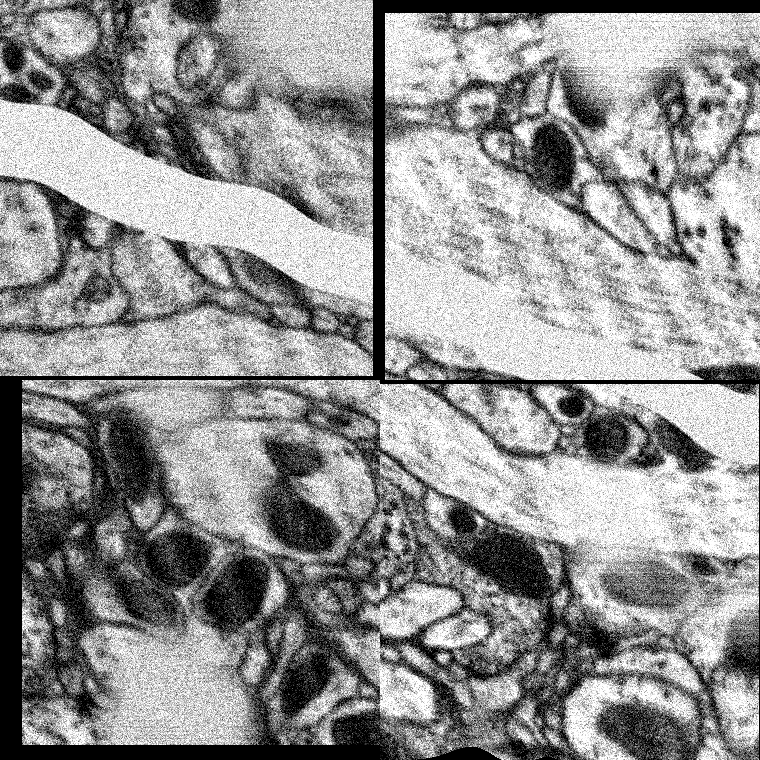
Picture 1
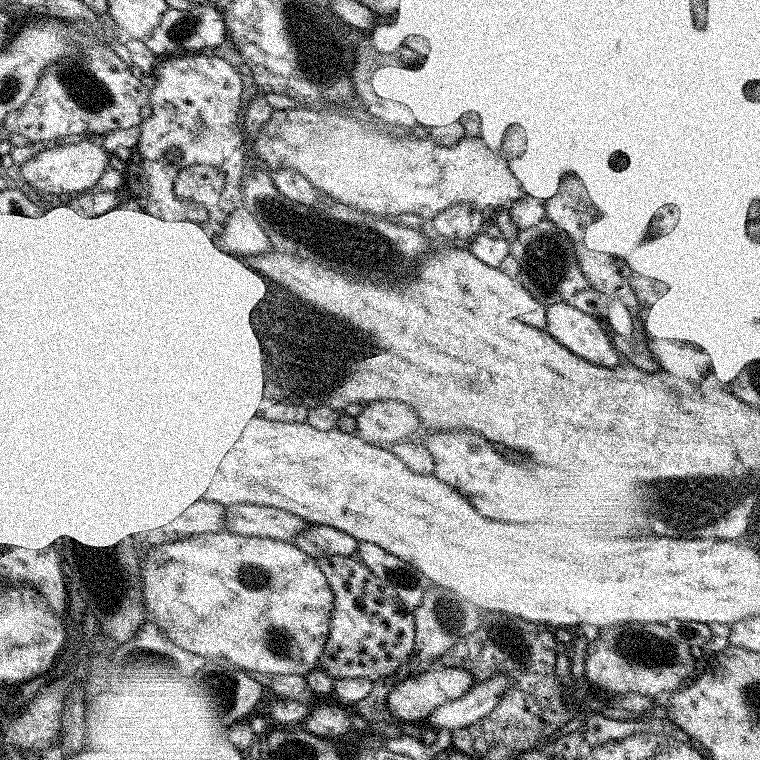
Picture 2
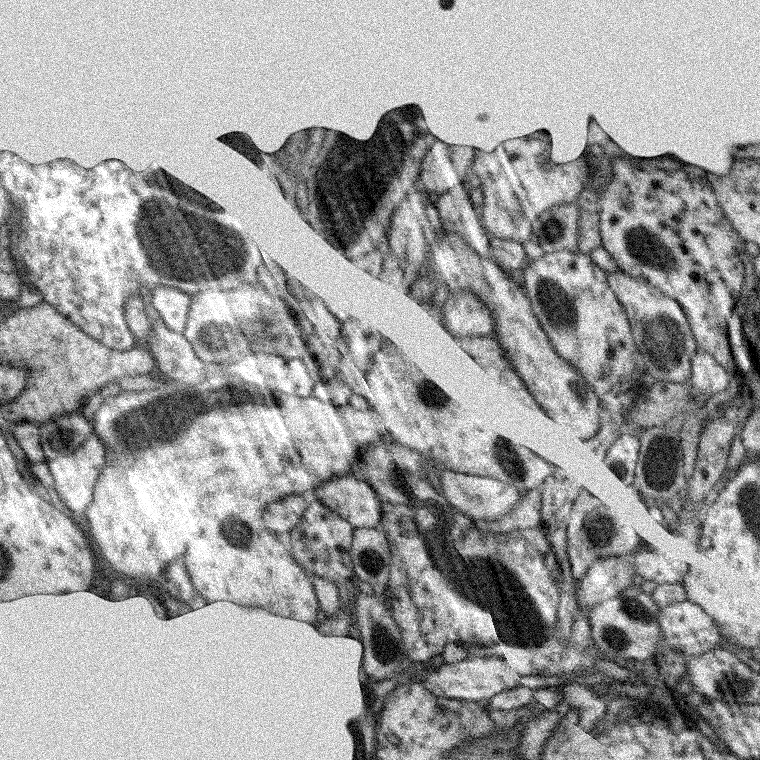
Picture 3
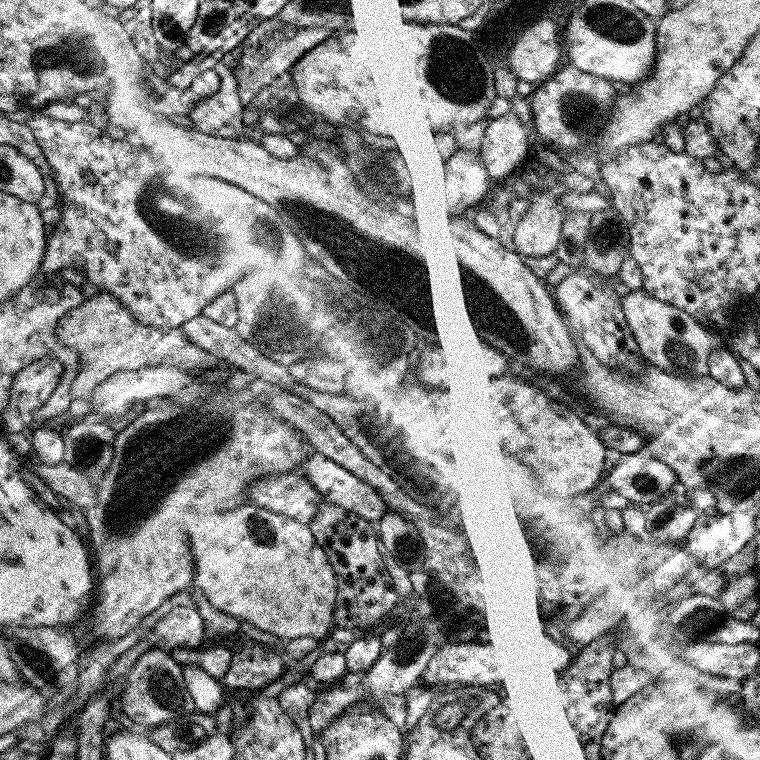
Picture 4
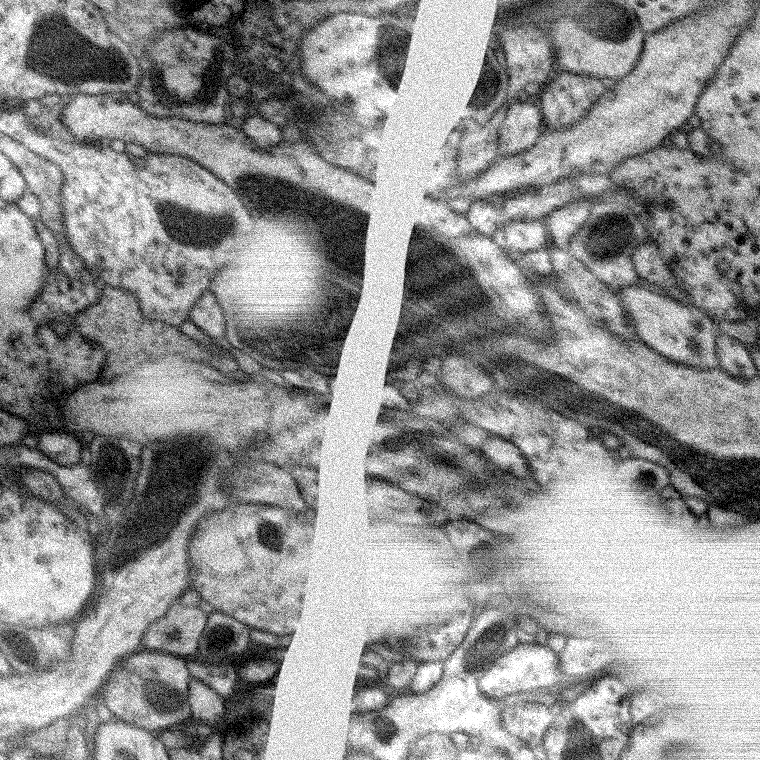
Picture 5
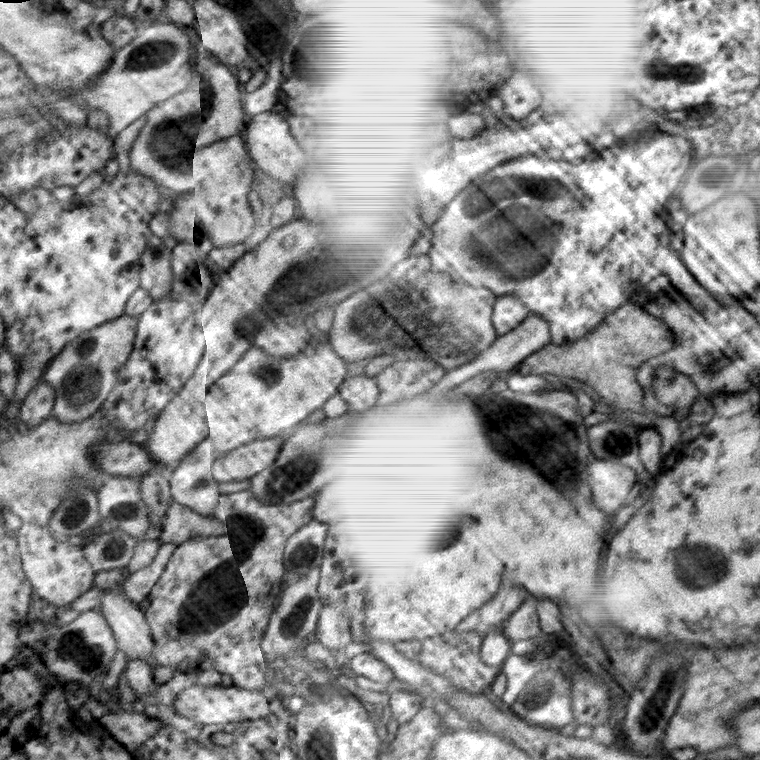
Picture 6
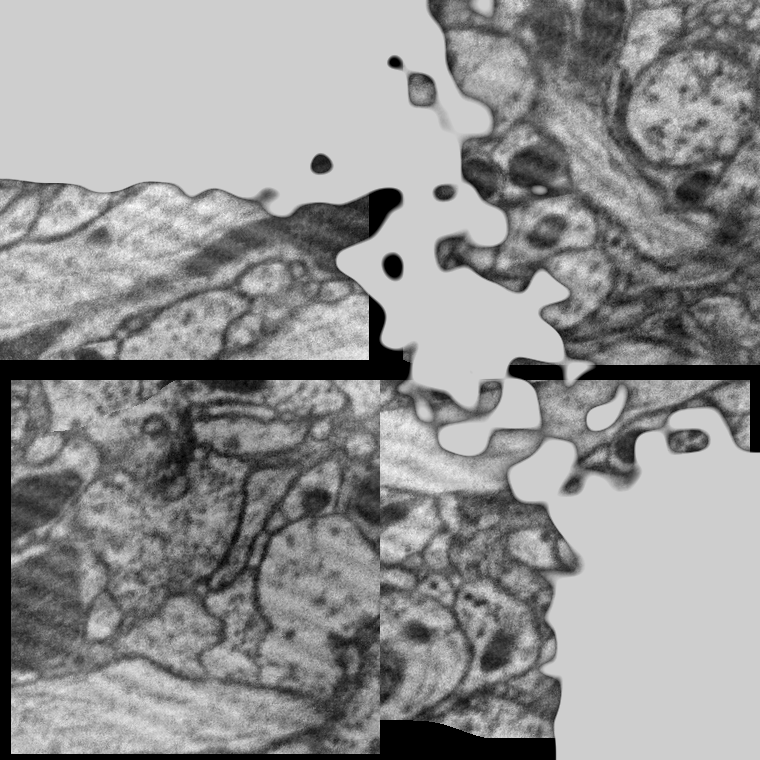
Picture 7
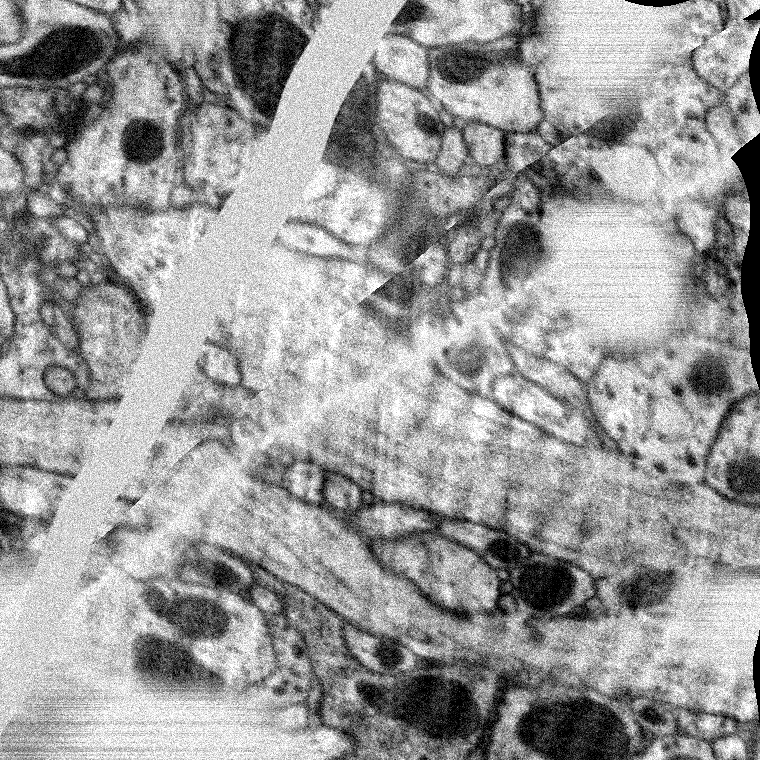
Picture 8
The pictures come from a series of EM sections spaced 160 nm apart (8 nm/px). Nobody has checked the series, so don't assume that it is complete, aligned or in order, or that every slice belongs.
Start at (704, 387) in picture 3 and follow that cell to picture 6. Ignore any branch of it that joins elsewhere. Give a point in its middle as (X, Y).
(40, 402)

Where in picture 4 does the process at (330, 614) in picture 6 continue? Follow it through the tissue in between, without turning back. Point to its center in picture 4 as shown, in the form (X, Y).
(362, 655)

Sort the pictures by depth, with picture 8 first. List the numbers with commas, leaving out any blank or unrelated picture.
8, 1, 2, 7, 5, 4, 6, 3

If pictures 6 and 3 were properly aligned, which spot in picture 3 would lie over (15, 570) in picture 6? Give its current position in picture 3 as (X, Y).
(714, 537)

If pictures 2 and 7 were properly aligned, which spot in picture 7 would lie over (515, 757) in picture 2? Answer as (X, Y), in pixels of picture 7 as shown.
(526, 623)

